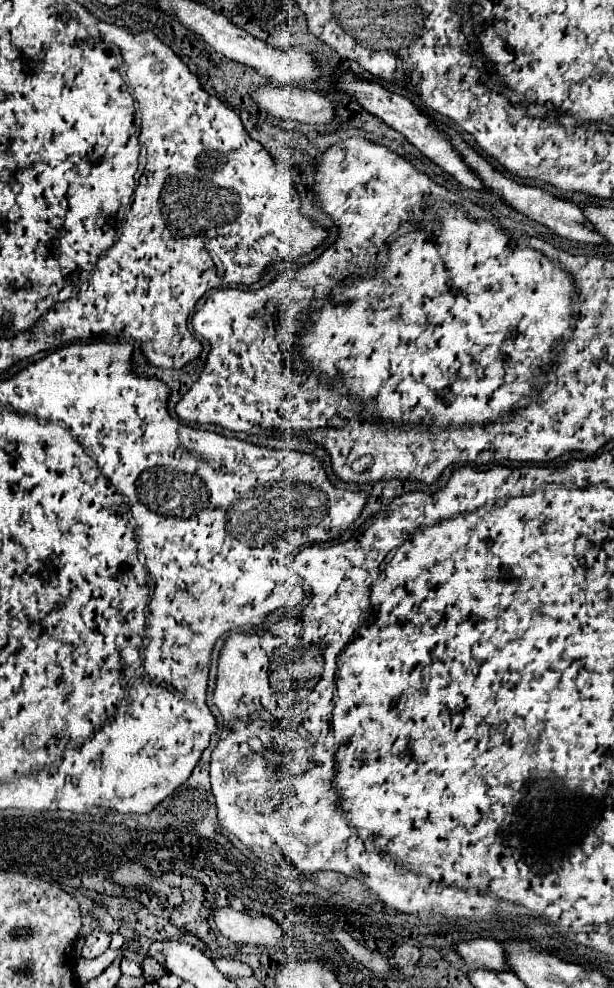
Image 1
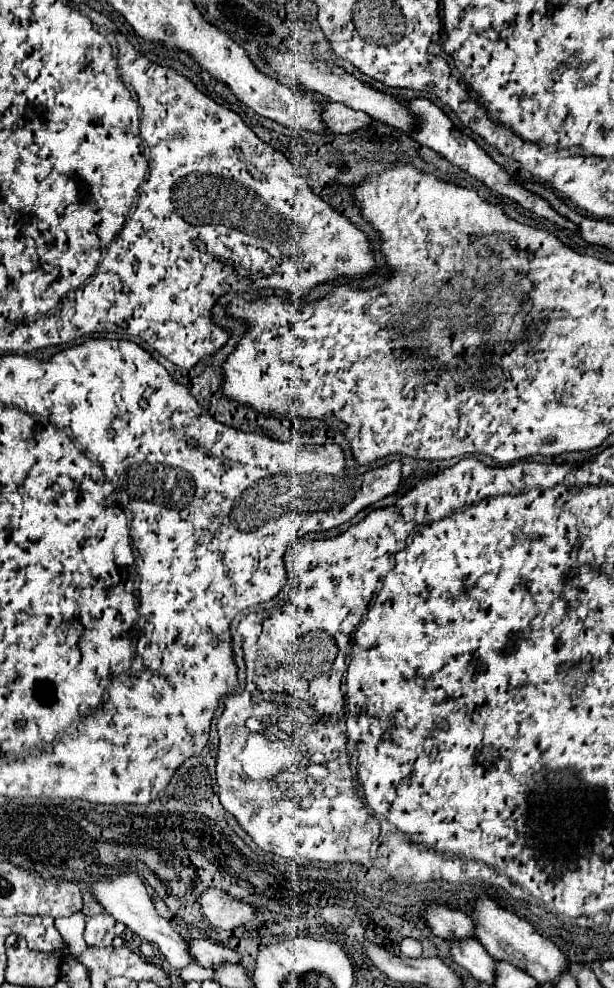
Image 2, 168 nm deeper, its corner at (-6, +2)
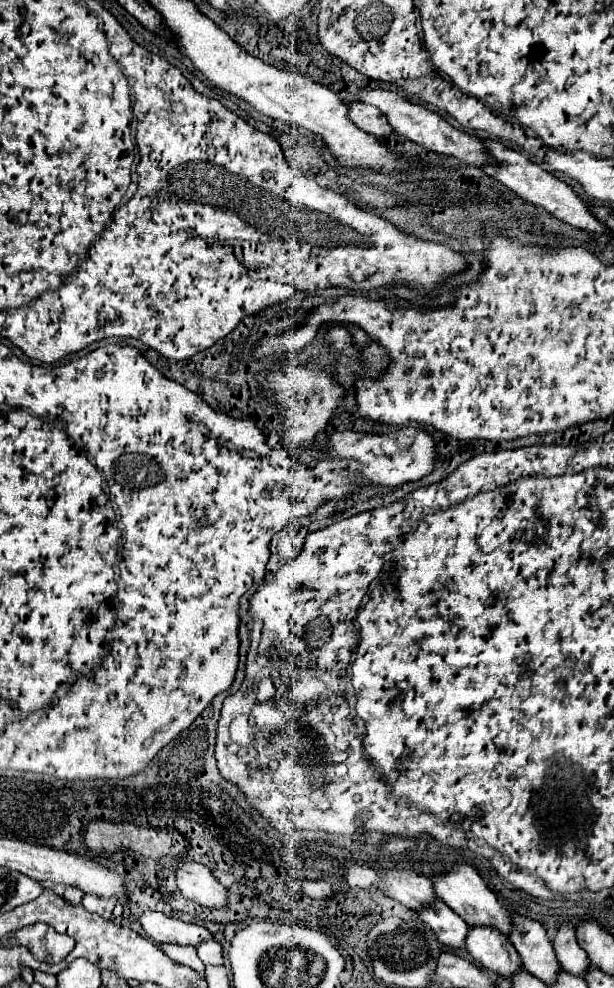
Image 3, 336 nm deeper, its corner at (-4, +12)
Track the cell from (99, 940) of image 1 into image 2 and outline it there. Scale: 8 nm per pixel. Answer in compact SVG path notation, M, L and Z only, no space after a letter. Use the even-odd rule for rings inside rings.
M109 914L89 916L85 926L85 942L109 946L113 942L113 926L115 926L115 920Z

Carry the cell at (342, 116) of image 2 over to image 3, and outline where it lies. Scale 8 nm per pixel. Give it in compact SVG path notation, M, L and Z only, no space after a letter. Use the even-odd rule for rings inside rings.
M349 102L347 108L349 108L351 122L355 122L361 130L365 130L377 138L389 136L393 132L387 118L379 110L375 110L375 106L369 106L363 102Z

